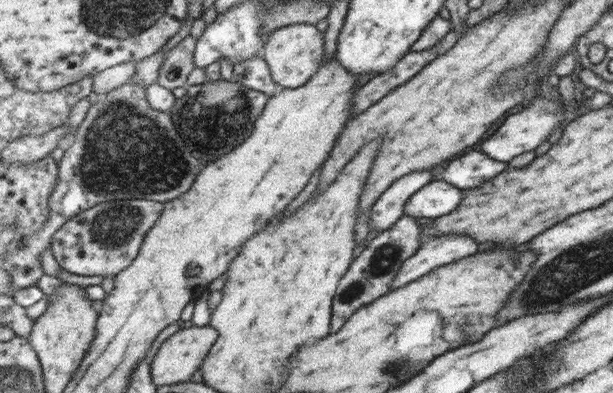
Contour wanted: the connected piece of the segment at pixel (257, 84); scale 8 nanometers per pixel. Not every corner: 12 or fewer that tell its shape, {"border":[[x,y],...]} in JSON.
{"border":[[261,57],[235,63],[231,81],[270,97],[278,87]]}

